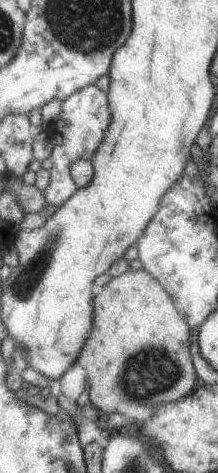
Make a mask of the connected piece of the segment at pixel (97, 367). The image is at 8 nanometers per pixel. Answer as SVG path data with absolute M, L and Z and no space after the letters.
M144 269L131 270L124 272L121 276L113 277L105 286L99 289L94 298L94 305L96 306L96 320L94 321L94 329L92 336L89 337L88 344L85 345L81 353L78 363L87 369L88 384L89 384L89 398L95 407L99 408L105 413L113 413L117 410L117 406L121 406L121 400L125 398L135 398L139 404L167 404L167 402L177 402L181 398L185 398L187 394L191 394L199 382L198 372L194 365L193 354L191 354L191 326L187 318L181 314L181 311L173 302L172 296L168 293L166 288L157 280L150 272Z

